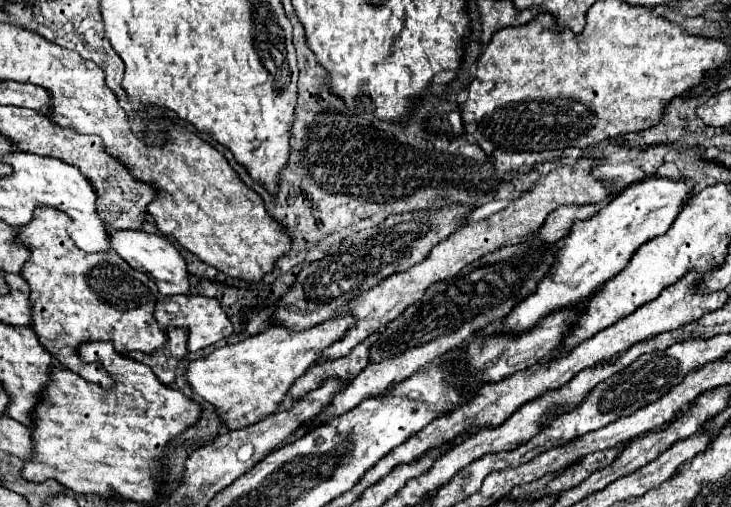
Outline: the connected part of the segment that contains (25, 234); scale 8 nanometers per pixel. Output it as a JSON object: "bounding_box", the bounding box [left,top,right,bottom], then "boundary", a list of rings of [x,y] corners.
{"bounding_box":[18,205,166,389],"boundary":[[[42,205],[36,209],[34,221],[18,229],[22,243],[32,247],[32,257],[22,269],[30,285],[30,301],[34,303],[32,327],[46,351],[52,353],[62,367],[102,389],[112,389],[114,381],[104,371],[102,363],[84,363],[78,355],[78,347],[86,341],[112,341],[118,353],[152,353],[164,347],[166,331],[154,319],[154,293],[158,293],[158,287],[148,275],[132,269],[116,251],[84,253],[74,247],[68,225],[68,215]]]}

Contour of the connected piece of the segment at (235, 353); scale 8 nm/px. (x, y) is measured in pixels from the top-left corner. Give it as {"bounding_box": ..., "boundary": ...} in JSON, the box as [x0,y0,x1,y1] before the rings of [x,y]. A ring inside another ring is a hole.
{"bounding_box":[186,315,352,429],"boundary":[[[340,315],[306,331],[272,325],[254,337],[220,347],[208,357],[192,361],[186,367],[186,379],[204,401],[212,403],[218,409],[218,417],[226,423],[228,429],[258,423],[258,419],[264,419],[266,415],[270,415],[270,411],[274,413],[278,409],[294,379],[298,379],[308,367],[312,367],[326,347],[342,339],[352,323],[352,315]]]}

